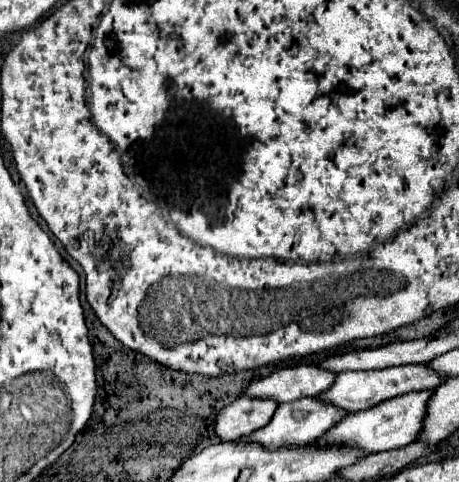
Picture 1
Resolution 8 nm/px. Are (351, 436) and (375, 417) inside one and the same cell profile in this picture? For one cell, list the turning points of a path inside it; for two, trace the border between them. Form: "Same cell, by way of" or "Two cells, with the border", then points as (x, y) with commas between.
Same cell, by way of (360, 424)

